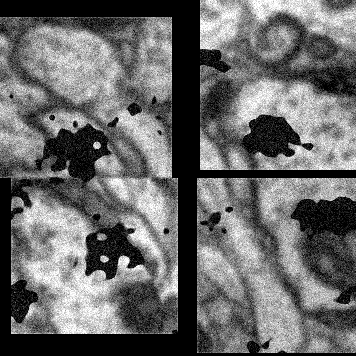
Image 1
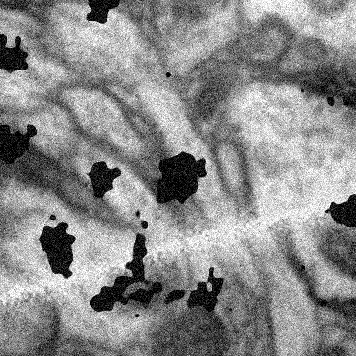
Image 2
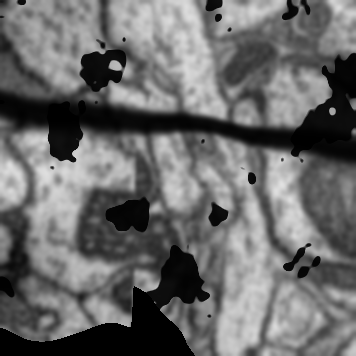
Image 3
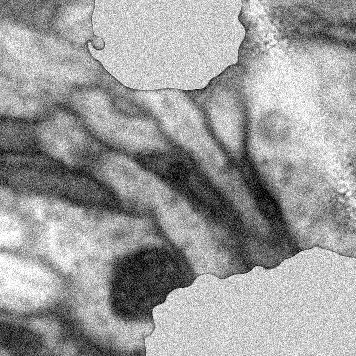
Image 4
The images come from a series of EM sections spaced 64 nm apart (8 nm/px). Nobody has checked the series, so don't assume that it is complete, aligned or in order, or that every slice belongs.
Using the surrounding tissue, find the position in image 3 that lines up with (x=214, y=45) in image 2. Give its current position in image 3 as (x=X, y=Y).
(x=257, y=14)

